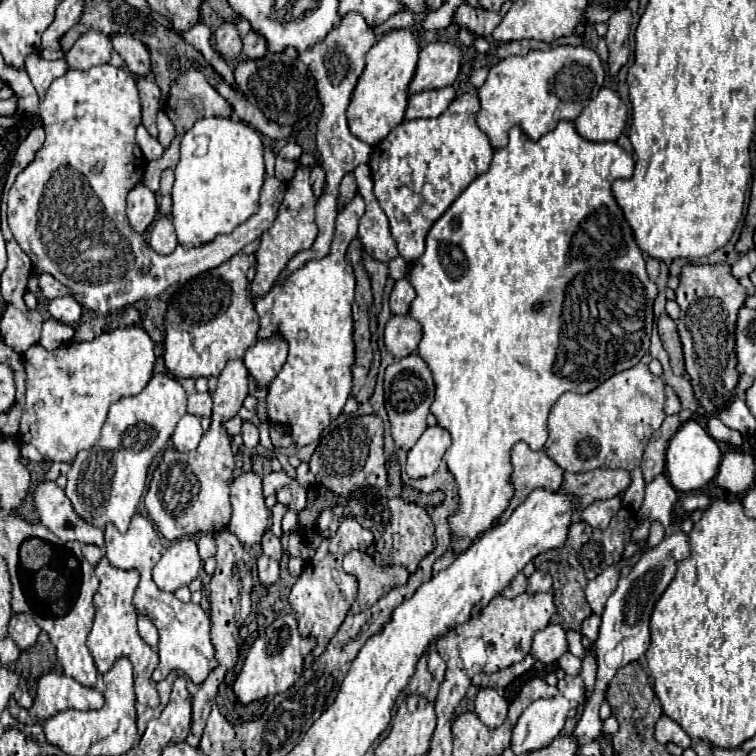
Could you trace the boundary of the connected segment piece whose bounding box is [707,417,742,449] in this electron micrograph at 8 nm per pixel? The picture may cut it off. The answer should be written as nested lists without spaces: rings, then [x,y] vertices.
[[[709,417],[707,431],[710,433],[710,437],[714,437],[716,441],[728,443],[728,445],[732,445],[732,447],[736,447],[736,449],[742,447],[742,435],[736,433],[734,429],[726,427],[718,417]]]

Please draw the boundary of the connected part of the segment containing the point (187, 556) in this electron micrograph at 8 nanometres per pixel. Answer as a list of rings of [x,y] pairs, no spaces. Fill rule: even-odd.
[[[194,539],[176,541],[154,565],[152,577],[162,591],[174,593],[178,587],[190,585],[202,569],[202,559]]]

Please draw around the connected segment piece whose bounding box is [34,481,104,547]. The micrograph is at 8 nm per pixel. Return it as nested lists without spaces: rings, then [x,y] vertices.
[[[54,481],[38,485],[34,493],[34,505],[38,509],[42,525],[48,527],[52,533],[56,533],[62,541],[92,543],[98,547],[104,545],[102,529],[84,521],[74,511],[64,489],[60,489]]]

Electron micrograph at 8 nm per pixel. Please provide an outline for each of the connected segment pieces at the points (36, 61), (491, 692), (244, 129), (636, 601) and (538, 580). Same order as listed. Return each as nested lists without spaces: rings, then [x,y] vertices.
[[[30,53],[26,57],[26,71],[34,79],[32,85],[36,87],[36,91],[38,91],[40,97],[44,97],[46,91],[48,91],[48,87],[50,87],[50,83],[54,79],[58,79],[60,75],[64,75],[68,69],[70,67],[68,67],[68,63],[66,63],[64,57],[56,59],[56,61],[46,61],[38,53]]]
[[[480,687],[474,711],[484,725],[488,727],[502,725],[502,721],[506,719],[506,709],[508,709],[508,703],[496,689]]]
[[[204,117],[184,135],[180,147],[180,163],[174,169],[176,181],[172,189],[172,221],[178,241],[194,247],[212,241],[216,235],[228,235],[258,211],[258,197],[264,183],[264,157],[260,133],[244,121],[226,117]]]
[[[676,531],[670,537],[662,539],[660,545],[646,551],[642,555],[642,559],[632,567],[628,577],[620,577],[618,587],[612,593],[612,597],[608,599],[606,609],[602,613],[602,625],[600,625],[602,633],[600,633],[598,641],[594,643],[596,657],[598,657],[598,675],[596,675],[594,693],[588,699],[588,705],[584,707],[584,713],[574,729],[574,737],[580,741],[580,745],[594,741],[600,735],[602,721],[598,717],[598,709],[606,697],[606,689],[619,668],[632,661],[638,661],[646,653],[646,649],[650,645],[650,615],[654,611],[654,605],[660,599],[660,595],[666,591],[670,581],[674,579],[676,563],[686,557],[690,557],[688,535],[684,531]]]
[[[534,571],[528,577],[528,593],[538,593],[538,591],[552,591],[552,577],[544,571]]]

